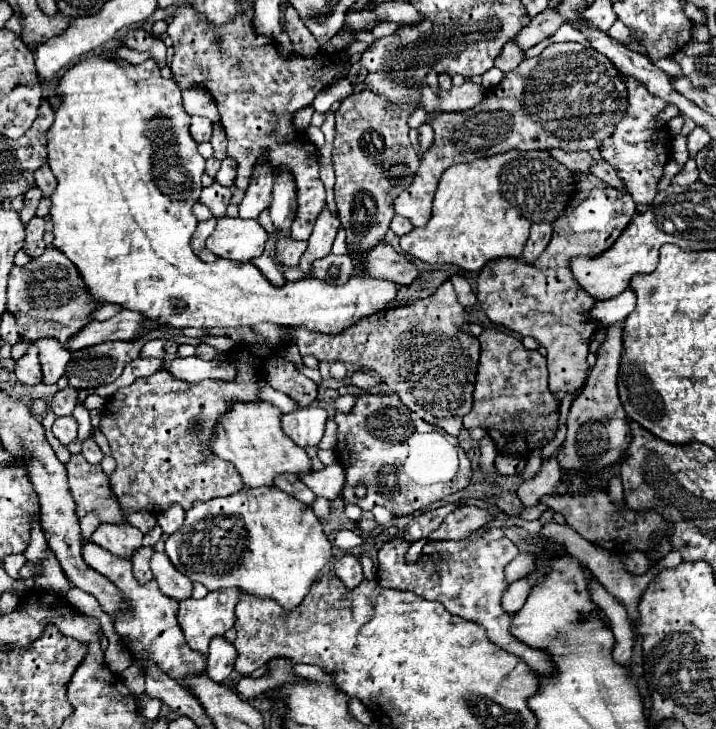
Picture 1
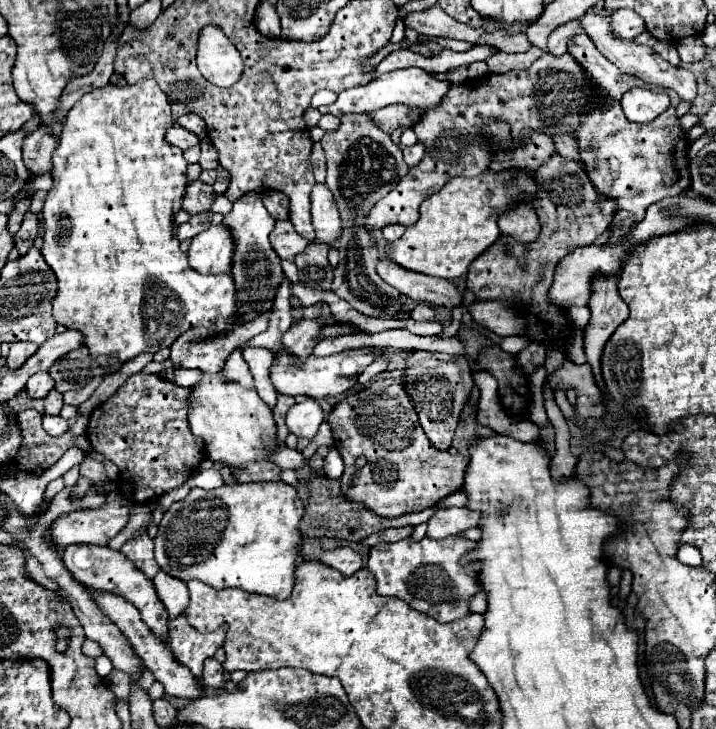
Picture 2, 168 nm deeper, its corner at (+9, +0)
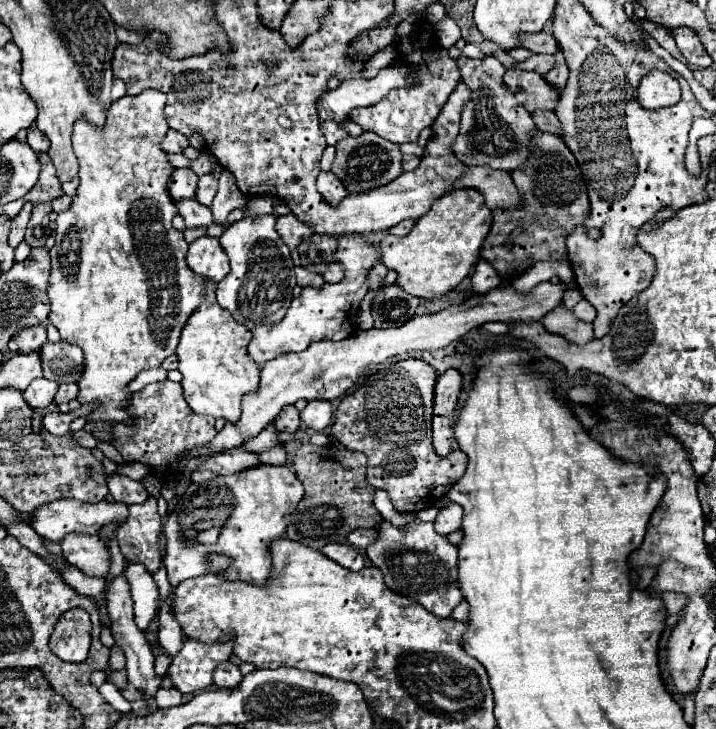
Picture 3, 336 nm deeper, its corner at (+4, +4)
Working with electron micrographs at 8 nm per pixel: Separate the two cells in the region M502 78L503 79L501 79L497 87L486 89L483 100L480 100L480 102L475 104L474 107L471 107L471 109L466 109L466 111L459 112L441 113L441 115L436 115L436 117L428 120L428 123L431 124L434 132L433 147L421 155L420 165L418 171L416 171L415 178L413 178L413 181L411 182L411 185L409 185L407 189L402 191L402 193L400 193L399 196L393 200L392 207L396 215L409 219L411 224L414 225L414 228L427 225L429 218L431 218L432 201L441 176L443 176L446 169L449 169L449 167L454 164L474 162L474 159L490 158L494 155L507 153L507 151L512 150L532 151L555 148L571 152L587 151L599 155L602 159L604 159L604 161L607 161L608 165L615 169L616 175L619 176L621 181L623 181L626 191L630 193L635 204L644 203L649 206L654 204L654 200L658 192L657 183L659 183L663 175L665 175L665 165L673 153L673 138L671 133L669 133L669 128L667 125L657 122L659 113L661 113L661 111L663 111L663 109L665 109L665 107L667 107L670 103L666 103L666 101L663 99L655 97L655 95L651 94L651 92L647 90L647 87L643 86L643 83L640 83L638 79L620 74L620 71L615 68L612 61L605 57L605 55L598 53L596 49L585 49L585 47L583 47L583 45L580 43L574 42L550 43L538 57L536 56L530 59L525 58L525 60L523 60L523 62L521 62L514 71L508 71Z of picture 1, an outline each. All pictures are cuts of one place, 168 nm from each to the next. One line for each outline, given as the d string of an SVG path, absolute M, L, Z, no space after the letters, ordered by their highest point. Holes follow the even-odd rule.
M550 43L538 57L525 58L514 71L508 71L502 78L497 87L486 89L483 100L471 109L441 113L428 120L434 132L433 147L421 155L420 165L411 185L392 203L396 215L409 219L414 228L427 225L438 183L444 171L452 165L474 162L474 159L490 158L512 150L557 148L597 154L601 143L610 138L627 109L627 89L622 83L620 71L605 55L593 48L585 49L580 43Z
M621 74L621 80L627 89L627 109L610 138L601 143L597 155L615 169L635 204L650 206L654 204L658 192L657 183L665 175L665 165L673 153L673 138L669 128L657 122L659 113L670 103L655 97L638 79Z

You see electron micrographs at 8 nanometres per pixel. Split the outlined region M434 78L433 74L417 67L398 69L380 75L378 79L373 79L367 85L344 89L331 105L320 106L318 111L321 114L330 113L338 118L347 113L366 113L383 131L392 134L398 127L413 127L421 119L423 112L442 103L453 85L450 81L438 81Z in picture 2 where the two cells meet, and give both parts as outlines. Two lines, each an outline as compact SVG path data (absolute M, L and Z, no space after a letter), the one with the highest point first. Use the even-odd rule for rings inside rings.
M410 67L398 69L391 73L384 73L378 79L373 79L367 85L359 85L352 89L344 89L337 99L328 106L320 106L318 111L321 114L332 114L340 118L347 113L366 113L369 114L389 105L401 104L410 108L417 108L422 112L429 111L432 107L436 107L442 103L447 92L453 87L452 83L447 80L438 81L431 73L427 73L424 69Z
M401 104L389 105L389 107L383 107L383 109L369 113L371 119L387 134L392 134L398 127L413 127L421 119L422 114L423 112L417 108Z

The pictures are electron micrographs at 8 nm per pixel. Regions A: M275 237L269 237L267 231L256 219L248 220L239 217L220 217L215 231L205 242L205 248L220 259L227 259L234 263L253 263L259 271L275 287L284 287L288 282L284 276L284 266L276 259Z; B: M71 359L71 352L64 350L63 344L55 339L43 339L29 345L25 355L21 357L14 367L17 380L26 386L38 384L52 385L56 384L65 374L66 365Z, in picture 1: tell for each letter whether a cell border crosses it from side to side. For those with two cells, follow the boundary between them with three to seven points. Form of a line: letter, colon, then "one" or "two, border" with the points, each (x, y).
A: two, border (269, 237), (265, 241), (262, 253), (249, 261)
B: two, border (33, 344), (38, 350), (42, 383)

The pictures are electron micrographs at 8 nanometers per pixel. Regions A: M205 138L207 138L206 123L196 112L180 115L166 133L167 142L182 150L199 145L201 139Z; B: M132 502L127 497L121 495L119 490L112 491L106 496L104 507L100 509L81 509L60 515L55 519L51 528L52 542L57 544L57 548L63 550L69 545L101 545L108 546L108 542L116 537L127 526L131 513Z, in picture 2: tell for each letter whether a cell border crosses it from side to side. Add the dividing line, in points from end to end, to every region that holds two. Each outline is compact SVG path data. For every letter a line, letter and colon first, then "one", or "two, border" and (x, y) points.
A: two, border (176, 122), (191, 130), (200, 139)
B: one

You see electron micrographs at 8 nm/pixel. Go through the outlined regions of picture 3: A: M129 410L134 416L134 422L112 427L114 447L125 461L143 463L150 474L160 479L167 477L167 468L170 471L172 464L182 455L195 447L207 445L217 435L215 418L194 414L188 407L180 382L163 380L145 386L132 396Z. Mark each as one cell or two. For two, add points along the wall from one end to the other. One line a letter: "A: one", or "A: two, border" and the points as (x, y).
A: one

